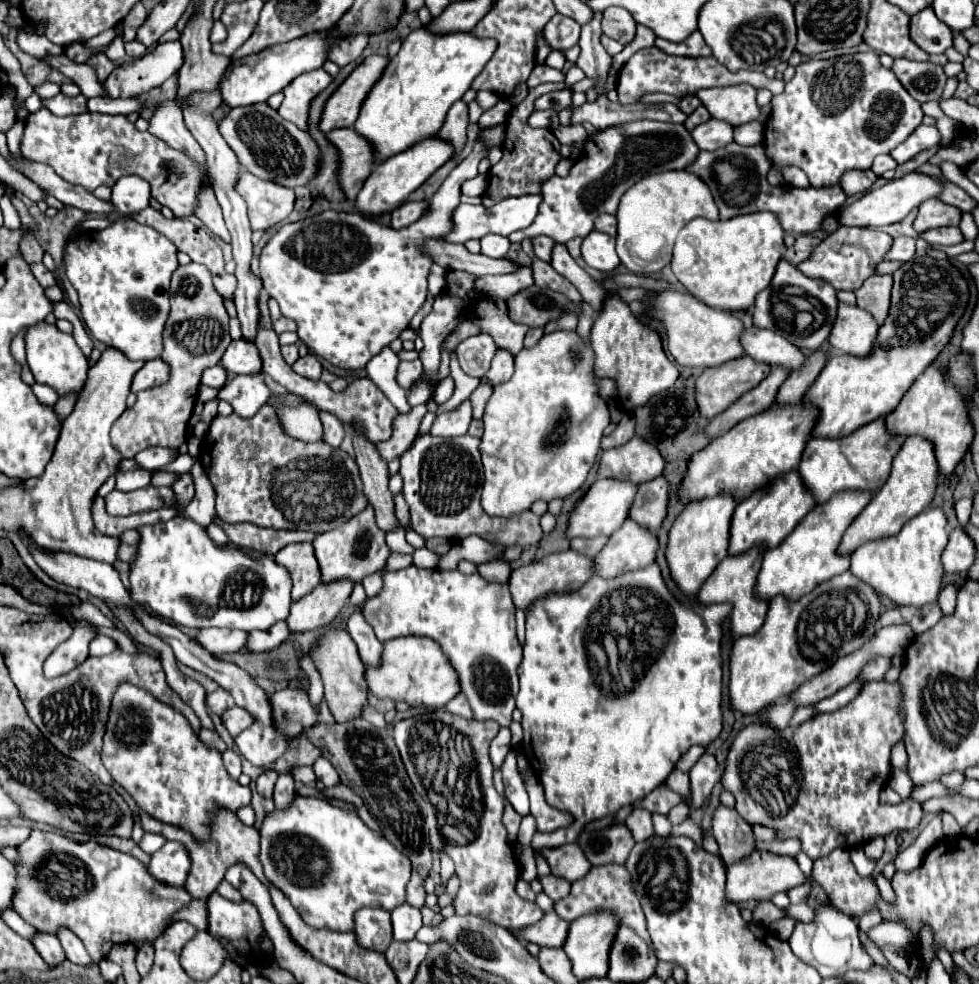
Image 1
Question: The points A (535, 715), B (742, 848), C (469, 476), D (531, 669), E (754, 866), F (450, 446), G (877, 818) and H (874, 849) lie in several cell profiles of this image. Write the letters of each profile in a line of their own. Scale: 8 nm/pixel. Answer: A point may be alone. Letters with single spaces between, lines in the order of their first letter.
A D
B
C F
E
G
H

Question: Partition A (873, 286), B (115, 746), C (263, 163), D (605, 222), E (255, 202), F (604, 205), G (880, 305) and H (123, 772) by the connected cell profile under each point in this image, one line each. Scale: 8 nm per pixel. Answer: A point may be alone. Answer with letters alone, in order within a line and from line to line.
A G
B H
C
D
E
F

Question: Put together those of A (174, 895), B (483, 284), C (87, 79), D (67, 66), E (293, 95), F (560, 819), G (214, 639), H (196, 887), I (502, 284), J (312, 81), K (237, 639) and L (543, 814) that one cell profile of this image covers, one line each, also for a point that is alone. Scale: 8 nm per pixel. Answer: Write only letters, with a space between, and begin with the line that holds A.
A
B I
C D
E J
F L
G K
H

